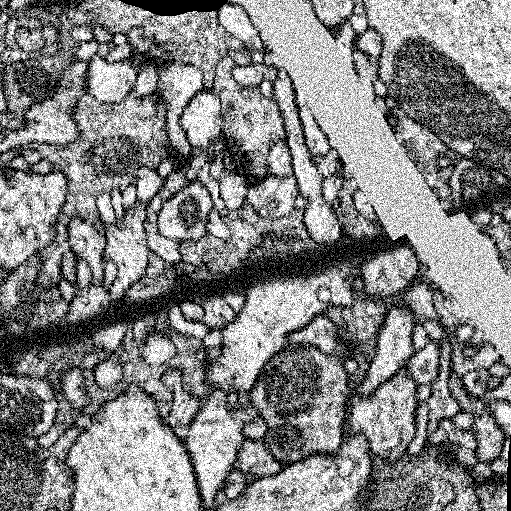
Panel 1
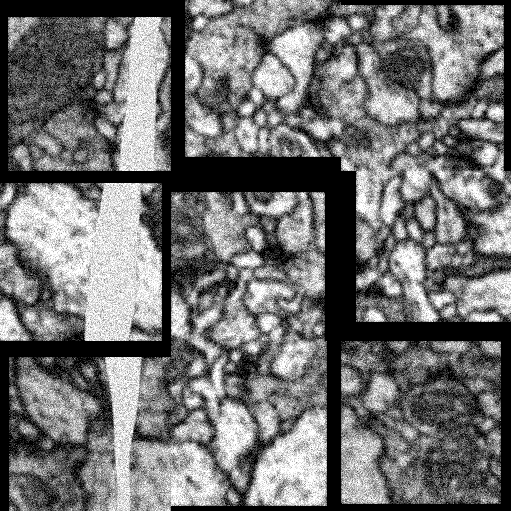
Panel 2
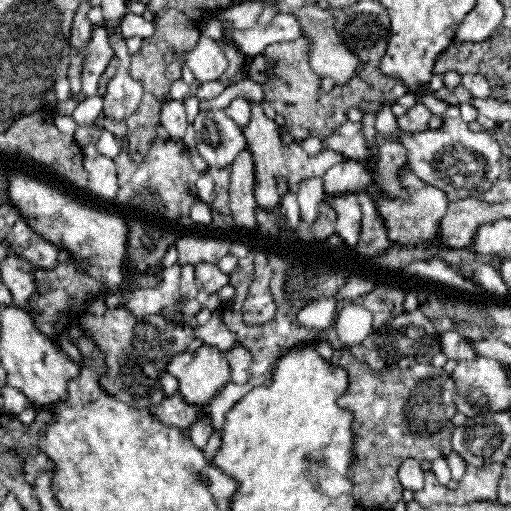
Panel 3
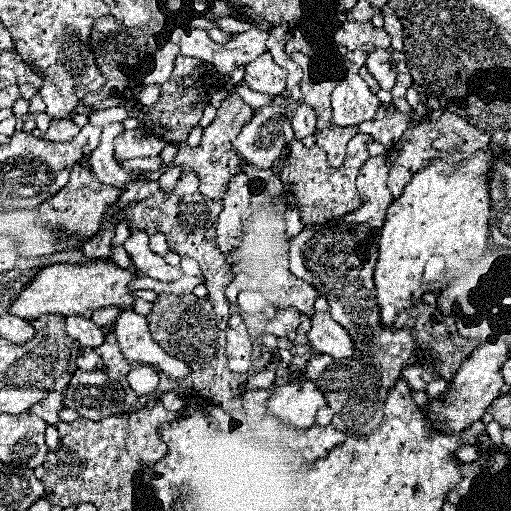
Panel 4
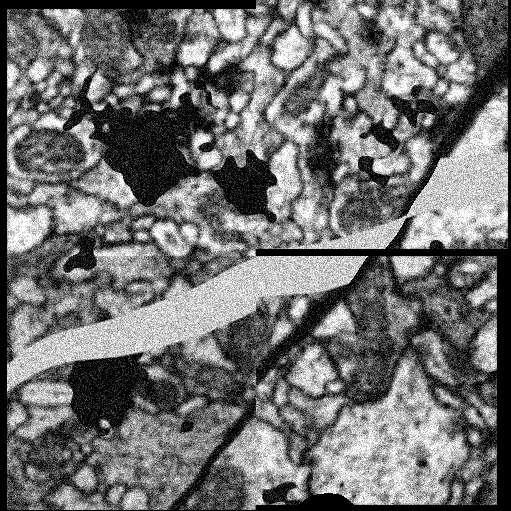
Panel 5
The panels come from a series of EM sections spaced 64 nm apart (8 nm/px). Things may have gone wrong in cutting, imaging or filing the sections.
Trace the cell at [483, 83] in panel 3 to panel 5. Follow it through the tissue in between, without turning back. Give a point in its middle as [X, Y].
[39, 70]

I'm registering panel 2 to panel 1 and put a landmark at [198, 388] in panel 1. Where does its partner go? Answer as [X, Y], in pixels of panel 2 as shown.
[254, 397]

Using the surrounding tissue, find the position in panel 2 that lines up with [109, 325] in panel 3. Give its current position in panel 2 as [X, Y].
[151, 366]

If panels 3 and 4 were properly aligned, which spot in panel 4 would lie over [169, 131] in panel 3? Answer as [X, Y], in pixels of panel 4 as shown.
[306, 137]

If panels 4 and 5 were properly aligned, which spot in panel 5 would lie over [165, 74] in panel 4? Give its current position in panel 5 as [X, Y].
[197, 58]

